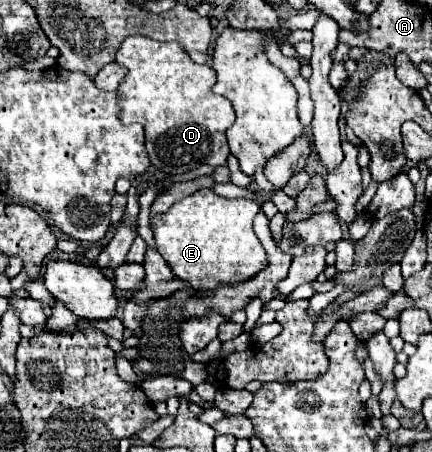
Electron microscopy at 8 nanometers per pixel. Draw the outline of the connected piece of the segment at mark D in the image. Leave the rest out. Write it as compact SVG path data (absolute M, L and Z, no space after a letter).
M142 35L128 37L122 41L114 59L128 73L118 87L118 107L120 119L124 125L140 123L144 127L146 151L154 167L162 169L168 175L182 175L200 165L226 165L230 155L226 143L226 129L234 123L234 109L226 97L212 93L212 85L216 83L214 69L210 65L196 65L186 51L176 41L160 43Z

